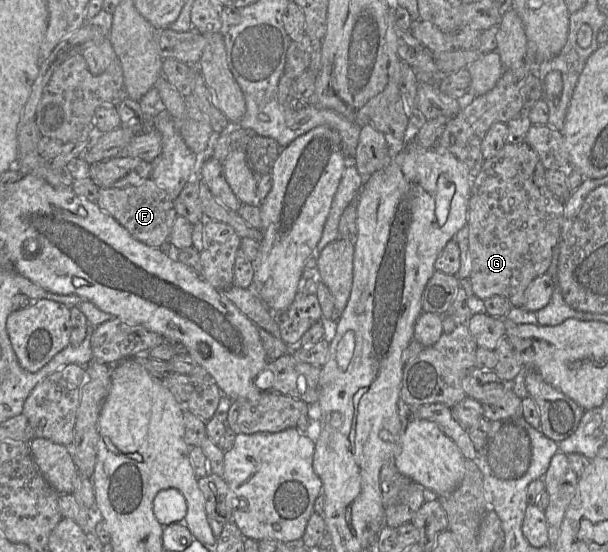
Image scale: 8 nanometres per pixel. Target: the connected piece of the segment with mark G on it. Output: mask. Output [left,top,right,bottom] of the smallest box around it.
[466,141,564,308]

